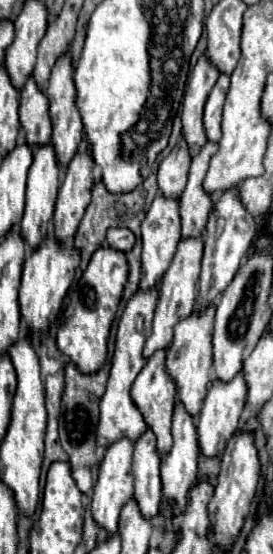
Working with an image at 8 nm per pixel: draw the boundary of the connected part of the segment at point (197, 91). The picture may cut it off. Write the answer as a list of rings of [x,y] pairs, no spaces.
[[[202,54],[198,58],[192,78],[186,86],[184,110],[182,110],[182,126],[184,126],[182,134],[192,150],[202,148],[208,142],[206,132],[204,132],[204,124],[202,124],[202,112],[204,112],[206,98],[208,98],[212,86],[216,84],[218,76],[220,76],[218,68],[214,64],[210,64],[206,54]]]

